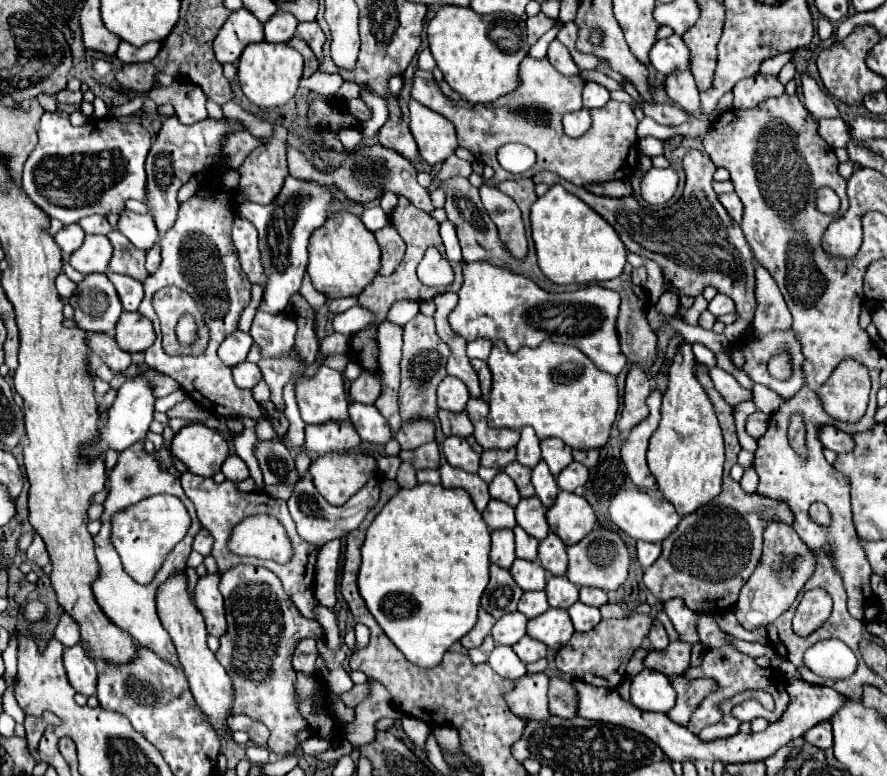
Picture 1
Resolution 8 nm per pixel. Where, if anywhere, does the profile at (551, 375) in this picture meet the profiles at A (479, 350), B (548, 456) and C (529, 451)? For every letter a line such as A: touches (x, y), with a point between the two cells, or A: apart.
A: touches (490, 351)
B: touches (559, 439)
C: touches (533, 429)

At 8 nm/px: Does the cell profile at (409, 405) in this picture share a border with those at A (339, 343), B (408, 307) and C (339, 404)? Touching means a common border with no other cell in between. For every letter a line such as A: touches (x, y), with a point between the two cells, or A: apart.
A: apart
B: touches (411, 318)
C: apart

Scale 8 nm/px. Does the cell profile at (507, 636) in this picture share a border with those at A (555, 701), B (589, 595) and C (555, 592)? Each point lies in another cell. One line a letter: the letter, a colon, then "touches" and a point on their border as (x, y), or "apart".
A: apart
B: apart
C: apart

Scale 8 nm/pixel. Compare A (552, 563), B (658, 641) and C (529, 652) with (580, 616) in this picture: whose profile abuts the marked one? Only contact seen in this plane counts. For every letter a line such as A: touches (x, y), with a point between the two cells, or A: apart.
A: apart
B: apart
C: apart

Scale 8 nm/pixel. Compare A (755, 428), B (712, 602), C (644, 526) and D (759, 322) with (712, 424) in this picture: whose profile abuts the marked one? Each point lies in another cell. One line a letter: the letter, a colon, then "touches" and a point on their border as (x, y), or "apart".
A: apart
B: touches (722, 438)
C: touches (670, 502)
D: apart

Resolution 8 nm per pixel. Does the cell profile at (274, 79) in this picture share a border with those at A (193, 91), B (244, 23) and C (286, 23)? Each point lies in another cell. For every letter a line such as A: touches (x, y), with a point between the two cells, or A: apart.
A: apart
B: touches (245, 47)
C: touches (275, 42)

